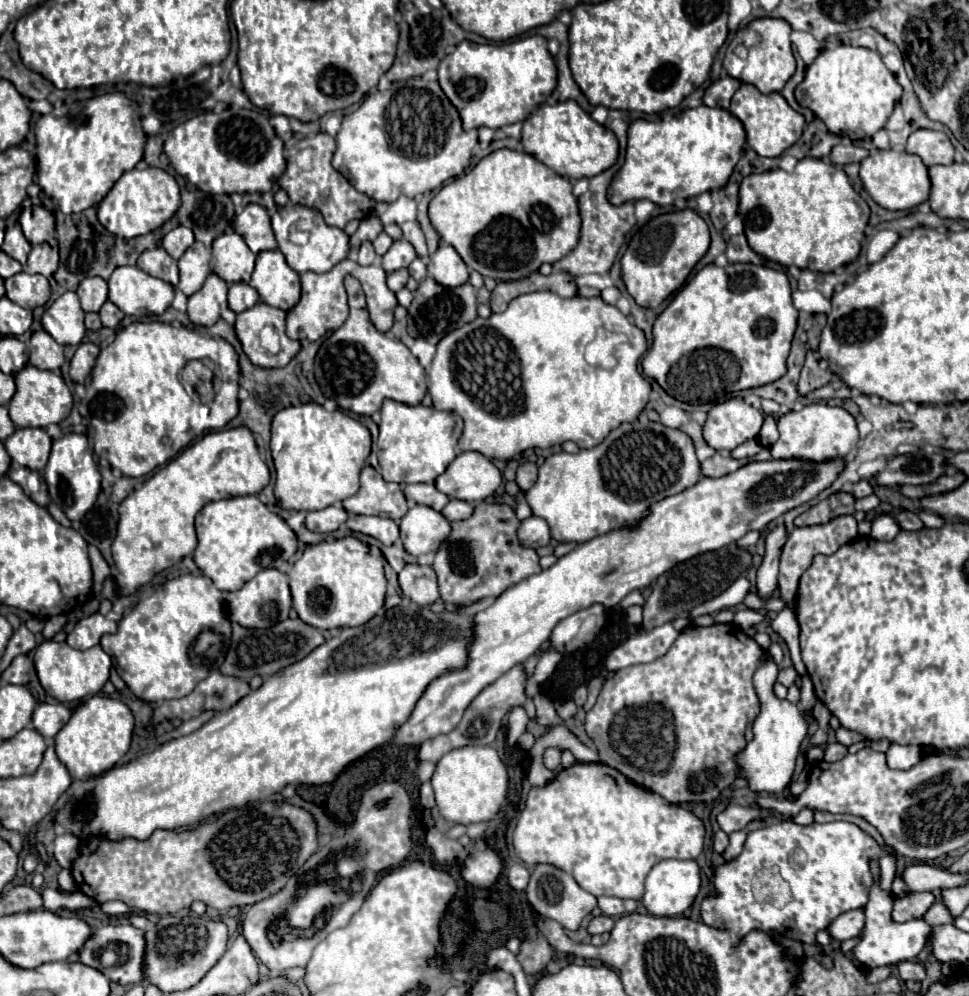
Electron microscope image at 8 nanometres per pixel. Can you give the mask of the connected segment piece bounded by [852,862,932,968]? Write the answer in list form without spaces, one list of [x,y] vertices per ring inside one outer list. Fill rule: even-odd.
[[[872,862],[870,868],[872,868],[872,874],[874,874],[874,886],[872,886],[872,892],[870,892],[870,900],[864,906],[866,922],[864,922],[862,932],[860,932],[860,940],[852,948],[854,962],[876,968],[876,966],[888,966],[888,964],[898,964],[898,962],[904,962],[904,960],[912,960],[926,946],[932,928],[928,928],[928,924],[924,920],[922,920],[922,930],[920,930],[920,920],[910,920],[910,922],[902,922],[902,924],[894,922],[892,914],[890,914],[894,896],[892,896],[892,892],[884,892],[878,886],[878,874],[880,874],[878,872],[878,862]]]

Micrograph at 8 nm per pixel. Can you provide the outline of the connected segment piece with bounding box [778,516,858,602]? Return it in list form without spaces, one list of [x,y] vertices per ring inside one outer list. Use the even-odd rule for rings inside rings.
[[[838,516],[836,520],[830,520],[828,524],[818,524],[818,526],[806,526],[806,528],[796,528],[794,532],[790,532],[788,536],[788,544],[784,546],[782,558],[779,564],[778,588],[780,596],[784,602],[792,602],[798,590],[798,582],[800,576],[810,568],[814,556],[818,554],[834,554],[840,546],[852,542],[856,538],[856,530],[858,530],[858,522],[854,516]]]

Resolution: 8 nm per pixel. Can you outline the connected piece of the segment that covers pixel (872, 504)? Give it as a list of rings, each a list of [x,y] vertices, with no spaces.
[[[870,494],[870,496],[866,496],[866,498],[860,498],[858,502],[855,502],[855,510],[870,512],[870,510],[874,510],[878,504],[880,504],[878,496],[876,496],[876,494]]]

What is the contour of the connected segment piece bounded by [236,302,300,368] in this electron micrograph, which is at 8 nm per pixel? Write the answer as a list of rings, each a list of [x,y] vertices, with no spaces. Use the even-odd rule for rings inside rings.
[[[258,302],[252,308],[238,314],[236,334],[238,334],[238,340],[242,342],[244,354],[250,358],[250,362],[254,366],[282,368],[296,356],[296,352],[300,350],[300,342],[290,340],[286,336],[284,324],[286,324],[286,314],[264,302]],[[266,324],[276,326],[276,330],[280,334],[280,352],[278,354],[270,354],[260,346],[260,330]]]

